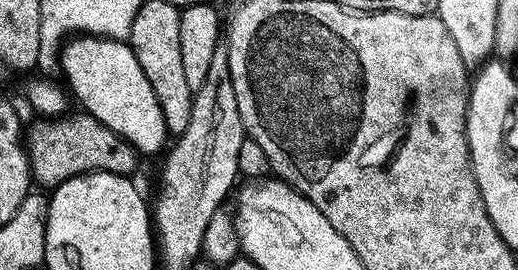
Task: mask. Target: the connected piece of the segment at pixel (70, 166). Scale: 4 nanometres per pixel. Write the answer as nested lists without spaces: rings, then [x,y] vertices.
[[[85,111],[71,112],[57,119],[38,119],[28,129],[28,152],[33,176],[42,185],[57,187],[86,173],[115,173],[130,177],[138,169],[140,154],[132,143],[116,135],[104,123]]]

